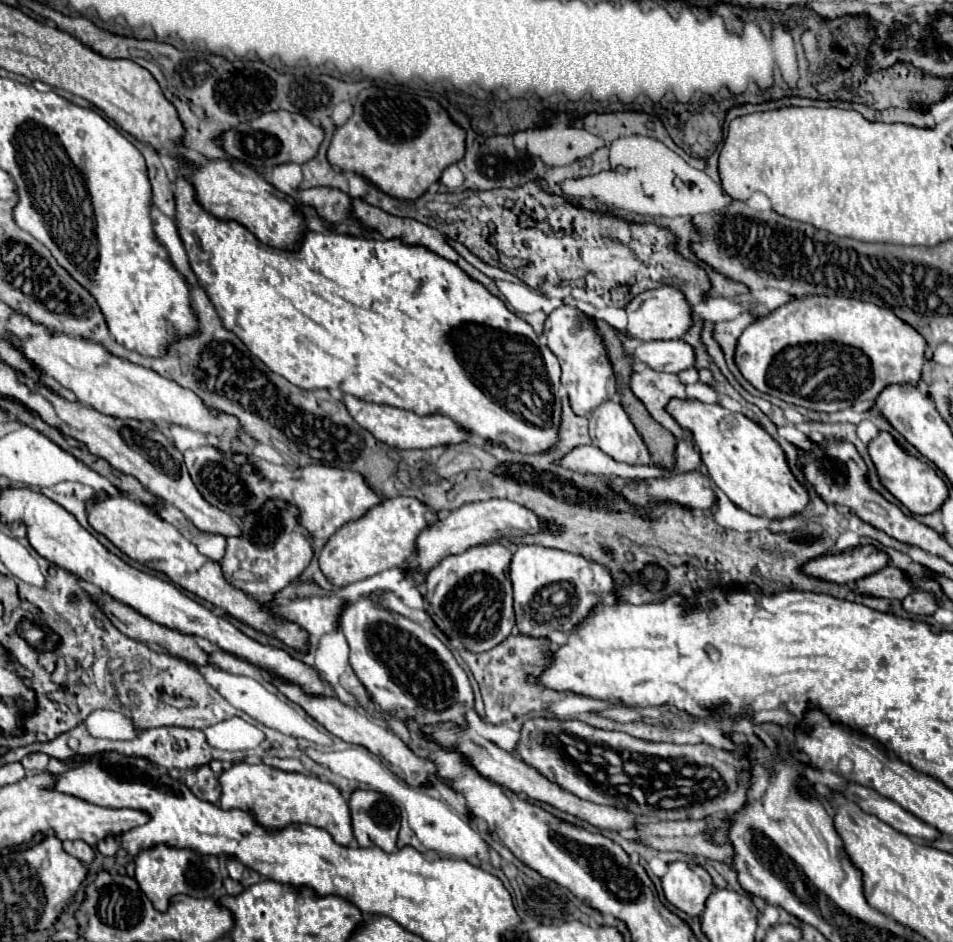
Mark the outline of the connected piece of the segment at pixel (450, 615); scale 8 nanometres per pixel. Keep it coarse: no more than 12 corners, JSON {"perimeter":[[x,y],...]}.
{"perimeter":[[475,545],[425,581],[443,631],[467,651],[511,635],[509,549]]}

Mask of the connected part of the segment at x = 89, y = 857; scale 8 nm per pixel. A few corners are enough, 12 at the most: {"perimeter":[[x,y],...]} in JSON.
{"perimeter":[[63,841],[63,849],[83,863],[91,863],[93,849],[85,841]]}

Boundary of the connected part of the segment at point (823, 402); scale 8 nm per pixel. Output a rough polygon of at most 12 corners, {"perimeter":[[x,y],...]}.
{"perimeter":[[807,295],[749,325],[761,393],[835,413],[917,385],[923,335],[889,309]]}

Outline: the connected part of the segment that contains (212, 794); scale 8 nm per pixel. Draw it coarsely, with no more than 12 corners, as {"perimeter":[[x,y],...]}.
{"perimeter":[[207,767],[197,769],[191,791],[201,801],[217,801],[221,785]]}

